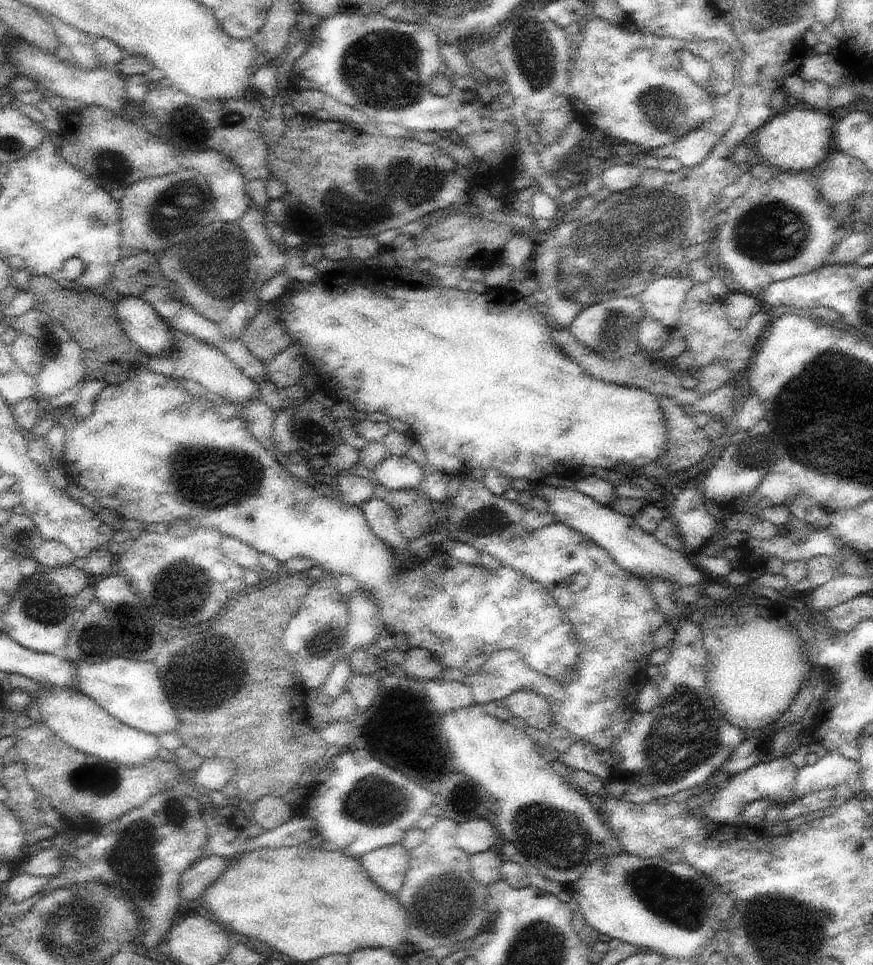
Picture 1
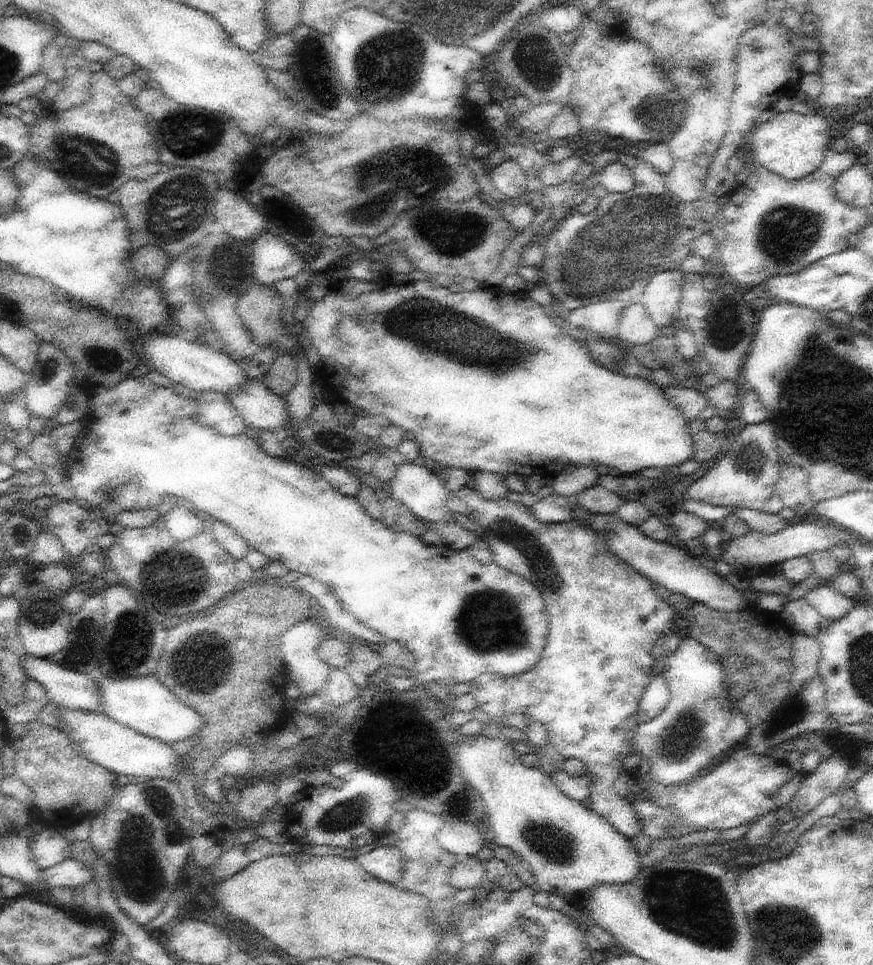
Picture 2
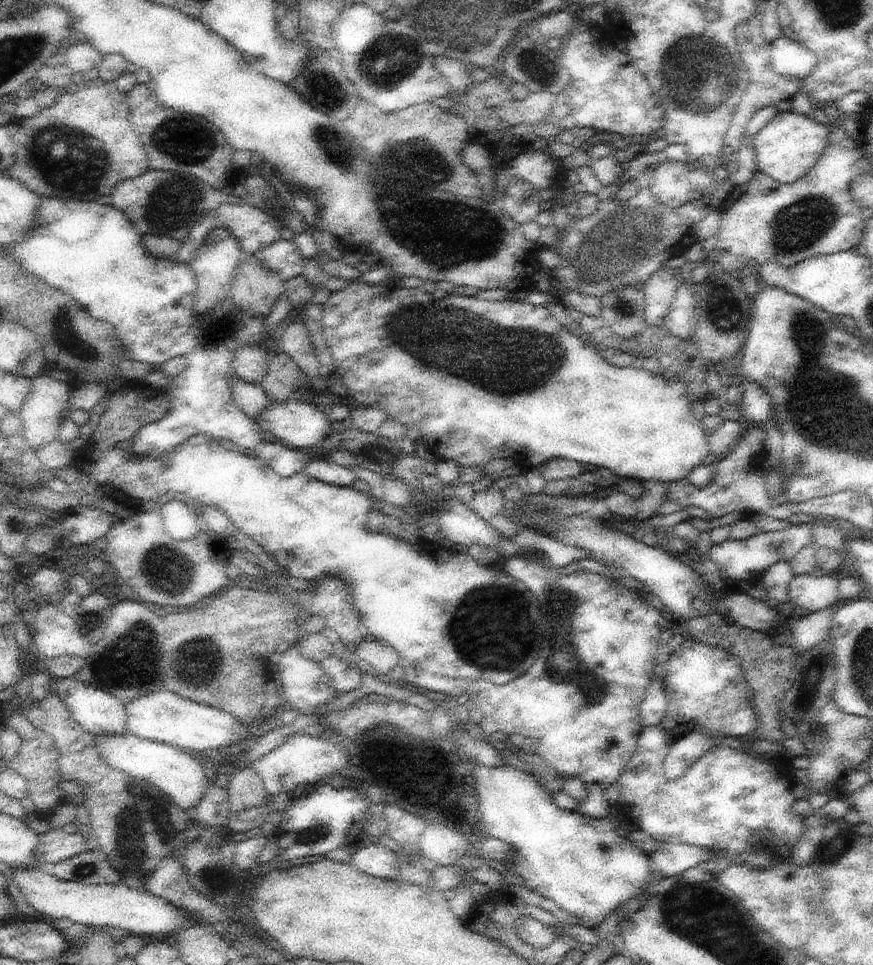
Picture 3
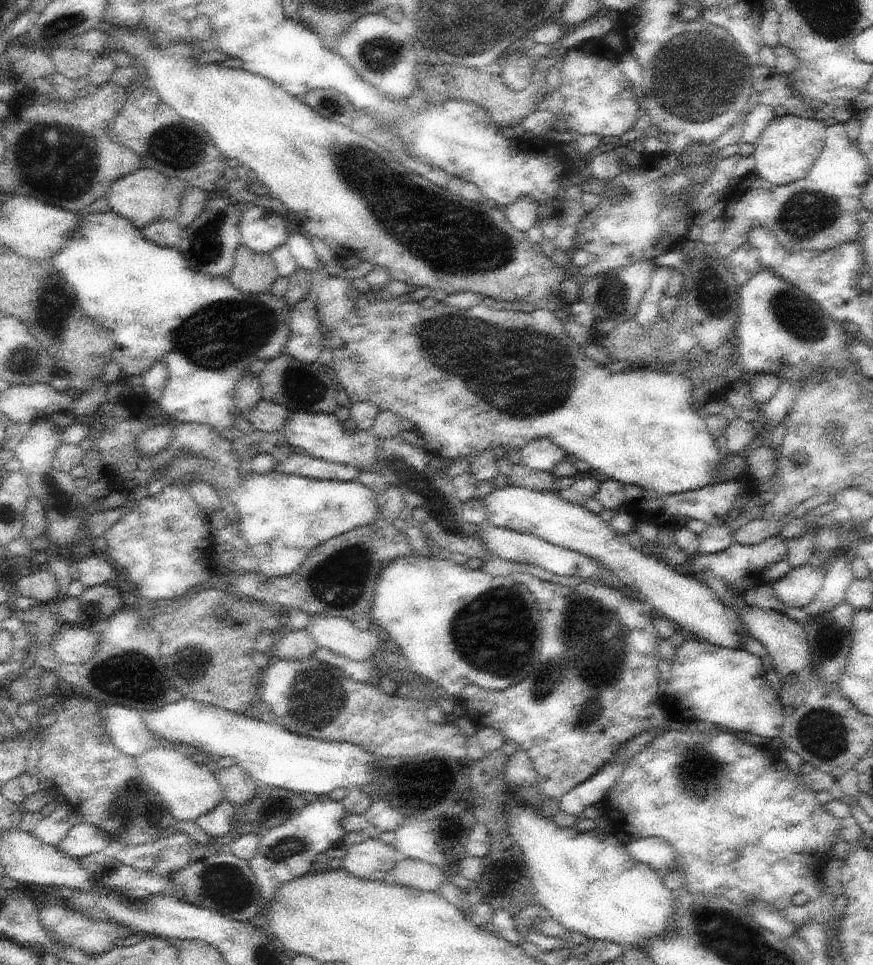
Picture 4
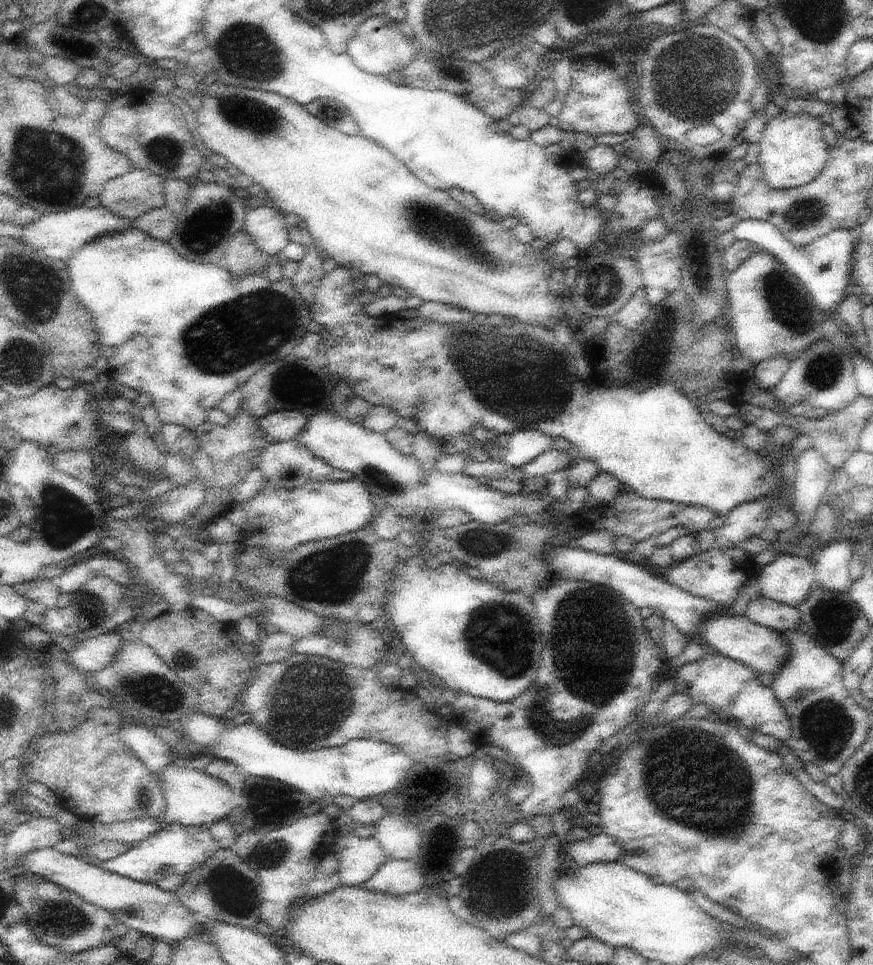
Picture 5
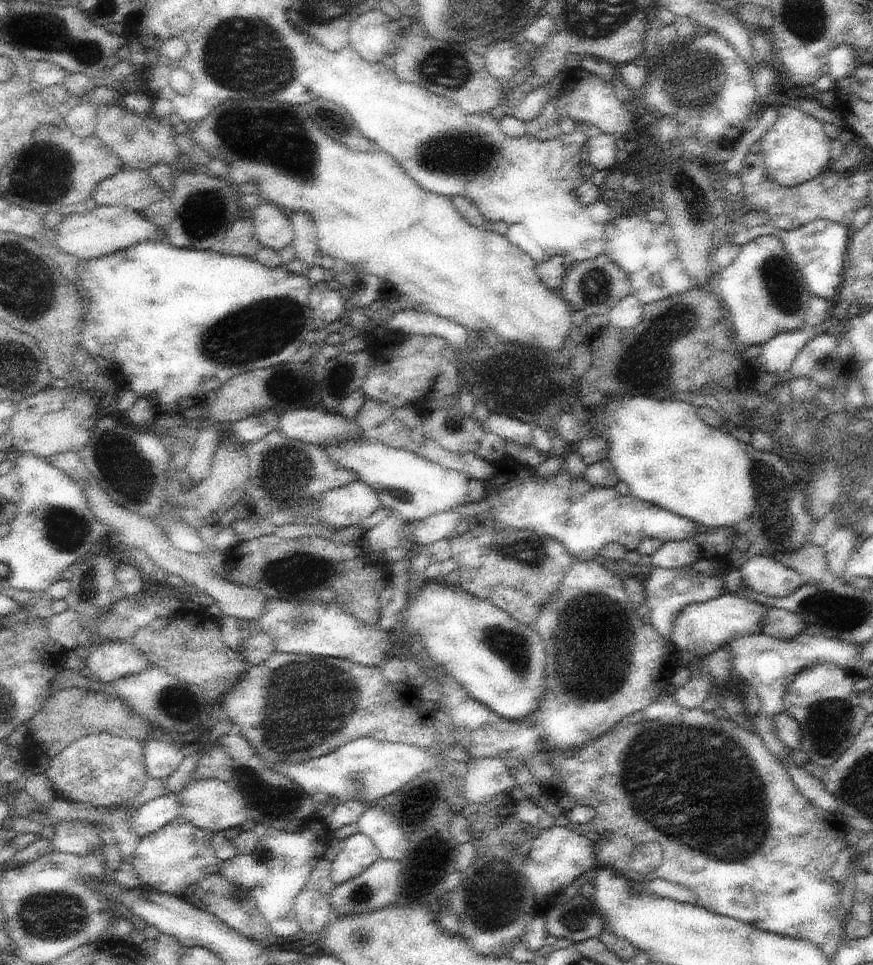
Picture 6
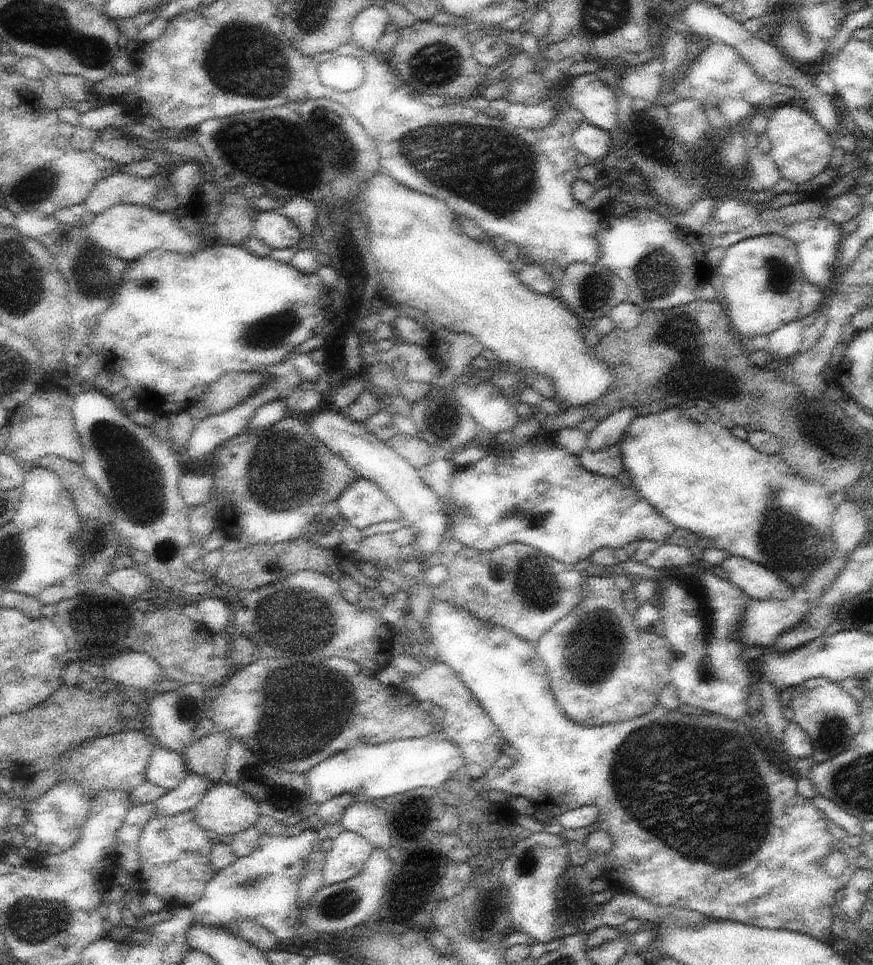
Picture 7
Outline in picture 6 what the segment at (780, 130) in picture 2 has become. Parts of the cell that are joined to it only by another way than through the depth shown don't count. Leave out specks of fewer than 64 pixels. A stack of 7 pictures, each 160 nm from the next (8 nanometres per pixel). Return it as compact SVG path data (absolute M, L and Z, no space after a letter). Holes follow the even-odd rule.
M781 105L778 108L779 117L765 137L760 140L761 151L765 158L768 176L783 187L797 187L824 172L831 161L830 137L824 131L823 123L814 116L804 113L793 105Z

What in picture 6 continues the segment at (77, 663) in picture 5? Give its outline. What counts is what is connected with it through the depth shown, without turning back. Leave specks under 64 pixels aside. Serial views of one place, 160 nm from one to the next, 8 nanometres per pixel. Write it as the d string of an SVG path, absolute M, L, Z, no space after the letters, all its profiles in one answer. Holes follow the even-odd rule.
M109 640L92 648L88 661L85 662L86 673L90 673L102 682L114 682L119 678L139 673L147 669L149 660L131 641Z

